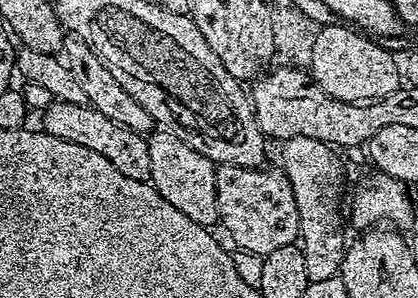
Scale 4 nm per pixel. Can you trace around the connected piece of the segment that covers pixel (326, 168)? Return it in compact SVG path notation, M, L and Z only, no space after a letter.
M299 135L281 143L278 166L291 184L295 205L298 208L299 234L297 243L302 254L305 281L325 281L337 275L344 260L346 239L340 231L340 220L336 206L340 196L340 164L335 151L317 139Z

